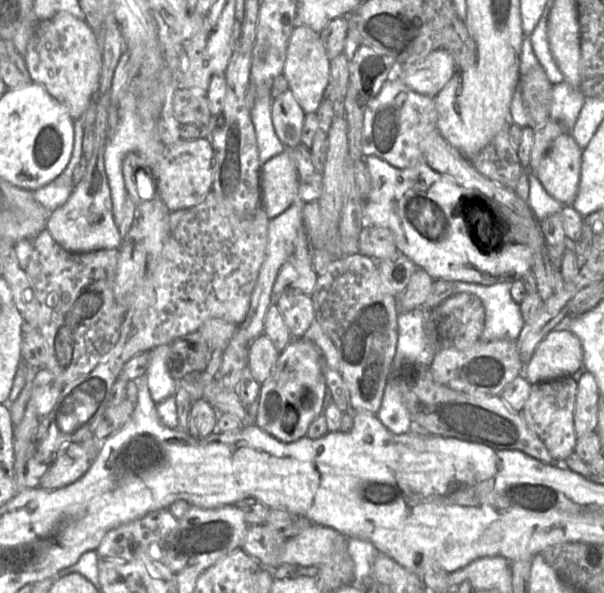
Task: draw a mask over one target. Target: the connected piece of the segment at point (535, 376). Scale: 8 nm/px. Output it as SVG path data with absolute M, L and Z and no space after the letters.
M552 330L535 349L523 375L533 385L570 377L583 367L579 338L568 330Z

